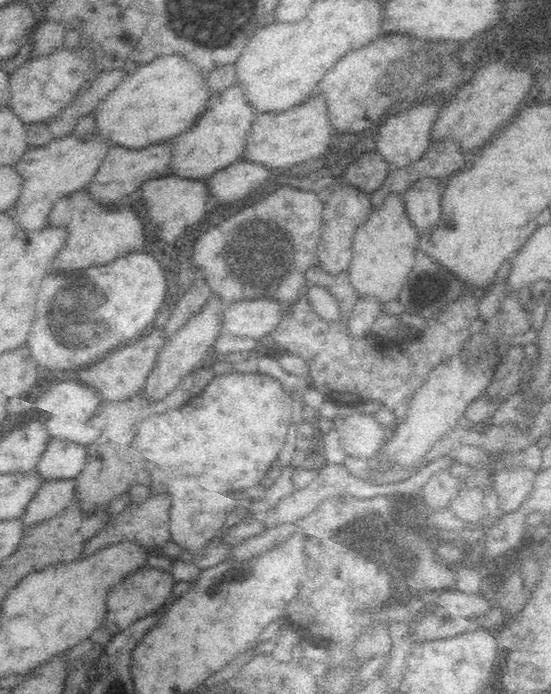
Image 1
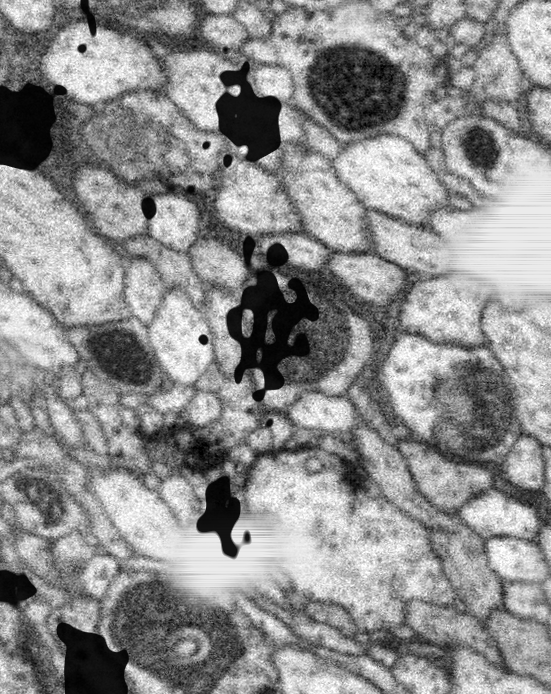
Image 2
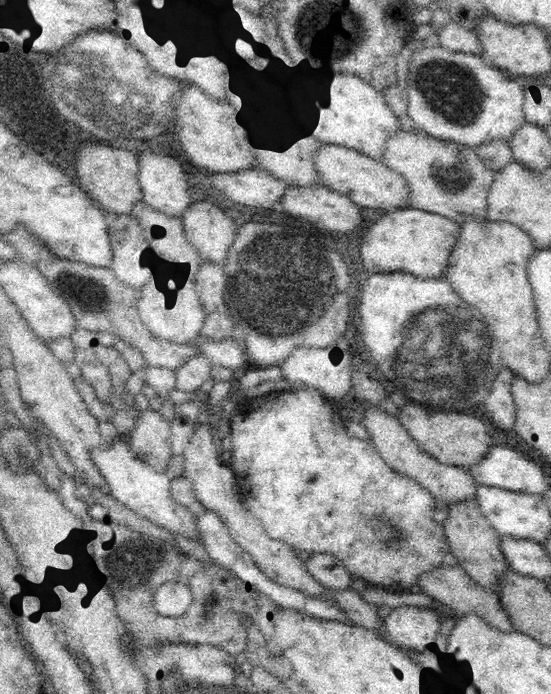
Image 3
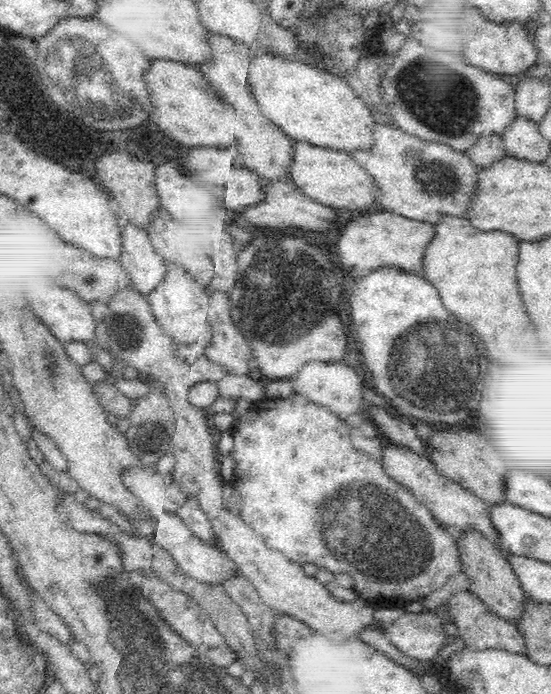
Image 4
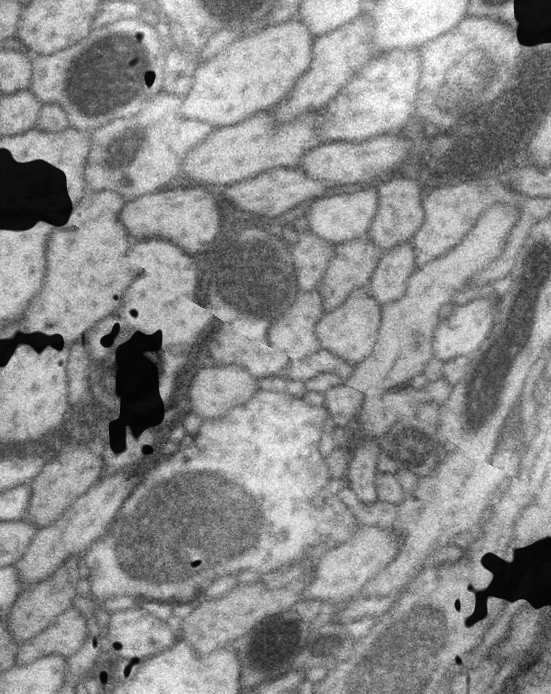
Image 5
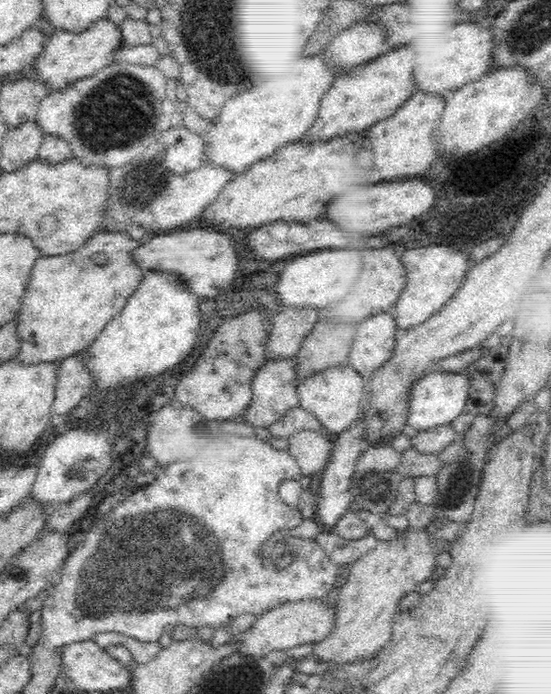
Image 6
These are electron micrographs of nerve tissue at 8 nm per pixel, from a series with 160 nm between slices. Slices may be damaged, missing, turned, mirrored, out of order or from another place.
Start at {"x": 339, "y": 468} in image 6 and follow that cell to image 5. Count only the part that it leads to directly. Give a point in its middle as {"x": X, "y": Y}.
{"x": 361, "y": 475}

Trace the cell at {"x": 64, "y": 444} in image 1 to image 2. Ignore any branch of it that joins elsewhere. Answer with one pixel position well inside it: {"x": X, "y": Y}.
{"x": 514, "y": 559}

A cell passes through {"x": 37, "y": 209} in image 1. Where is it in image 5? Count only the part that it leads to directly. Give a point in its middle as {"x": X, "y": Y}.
{"x": 137, "y": 155}

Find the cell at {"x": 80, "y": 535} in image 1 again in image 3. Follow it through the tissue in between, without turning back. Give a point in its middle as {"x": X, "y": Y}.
{"x": 530, "y": 608}

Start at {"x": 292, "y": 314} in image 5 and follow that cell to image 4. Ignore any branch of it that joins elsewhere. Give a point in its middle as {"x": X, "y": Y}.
{"x": 228, "y": 348}

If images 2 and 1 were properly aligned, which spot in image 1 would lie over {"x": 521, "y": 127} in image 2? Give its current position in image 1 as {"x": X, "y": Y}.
{"x": 50, "y": 32}

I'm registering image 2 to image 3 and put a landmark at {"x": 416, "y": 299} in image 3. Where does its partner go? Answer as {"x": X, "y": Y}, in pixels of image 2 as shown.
{"x": 436, "y": 354}

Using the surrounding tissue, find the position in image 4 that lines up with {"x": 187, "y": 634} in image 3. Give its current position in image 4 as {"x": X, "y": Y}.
{"x": 184, "y": 644}

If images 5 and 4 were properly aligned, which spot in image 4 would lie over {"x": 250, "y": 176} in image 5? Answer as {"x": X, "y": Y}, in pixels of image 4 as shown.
{"x": 287, "y": 192}

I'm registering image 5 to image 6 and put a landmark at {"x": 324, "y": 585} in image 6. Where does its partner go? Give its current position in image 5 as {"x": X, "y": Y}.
{"x": 361, "y": 542}

